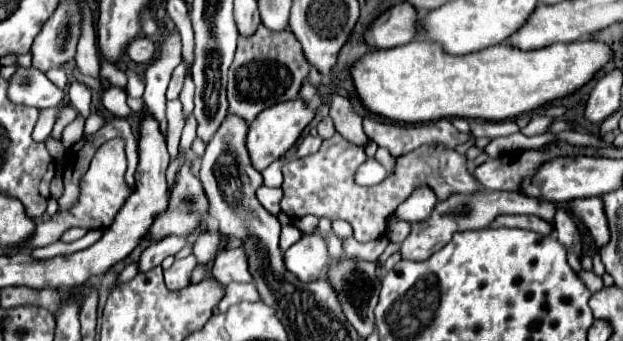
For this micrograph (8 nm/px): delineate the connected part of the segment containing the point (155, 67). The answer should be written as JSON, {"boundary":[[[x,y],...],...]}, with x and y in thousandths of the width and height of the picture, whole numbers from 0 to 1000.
{"boundary":[[[273,97],[263,126],[254,144],[254,161],[238,185],[234,196],[234,326],[244,349],[254,355],[257,390],[266,402],[266,337],[263,337],[263,302],[266,302],[266,255],[276,220],[276,202],[292,185],[292,120],[286,97]]]}

